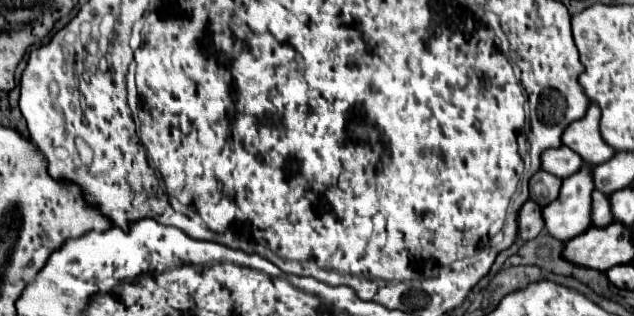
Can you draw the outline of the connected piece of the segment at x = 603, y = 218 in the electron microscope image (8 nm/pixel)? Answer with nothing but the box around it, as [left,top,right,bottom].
[593,191,613,227]

